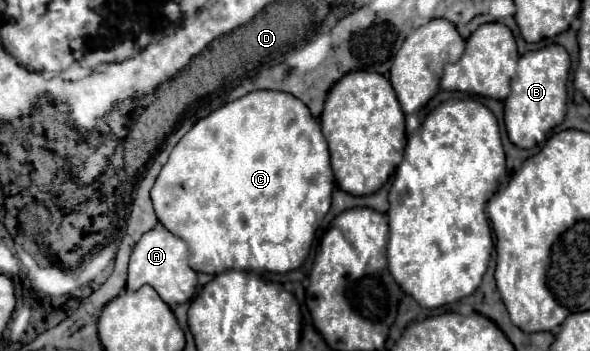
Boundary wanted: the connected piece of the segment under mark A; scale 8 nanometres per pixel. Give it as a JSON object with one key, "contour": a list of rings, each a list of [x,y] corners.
{"contour":[[[161,223],[145,233],[131,253],[127,291],[137,291],[143,285],[151,285],[169,307],[189,301],[197,287],[197,273],[187,263],[187,245],[173,237]]]}

